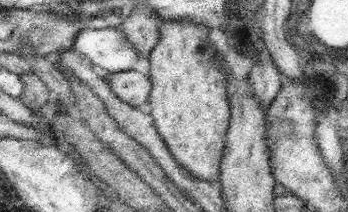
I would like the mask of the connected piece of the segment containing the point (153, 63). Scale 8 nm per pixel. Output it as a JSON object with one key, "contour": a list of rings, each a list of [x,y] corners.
{"contour":[[[168,21],[158,27],[158,41],[147,57],[147,76],[150,80],[147,100],[150,104],[149,117],[153,120],[155,131],[174,162],[184,167],[194,180],[210,184],[218,184],[219,181],[219,162],[229,121],[228,85],[224,83],[224,71],[220,69],[216,52],[208,35],[208,27],[188,21]]]}

